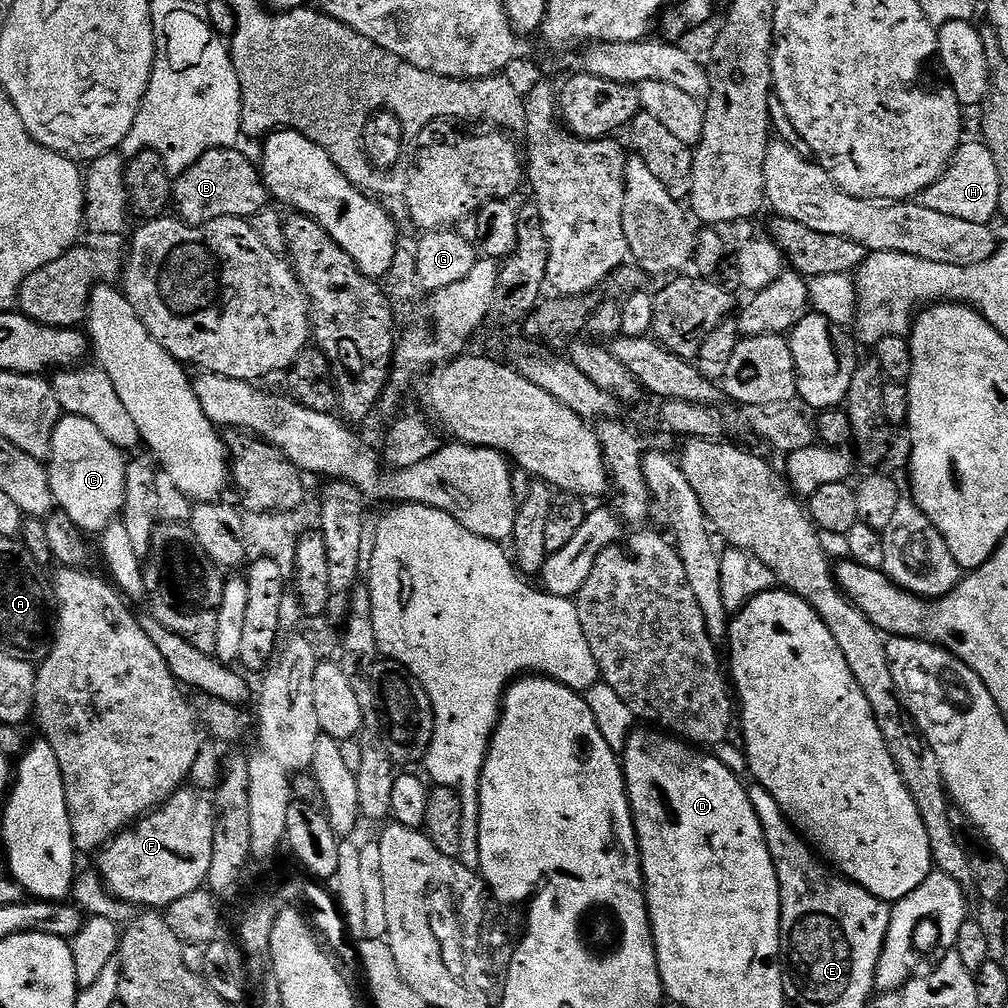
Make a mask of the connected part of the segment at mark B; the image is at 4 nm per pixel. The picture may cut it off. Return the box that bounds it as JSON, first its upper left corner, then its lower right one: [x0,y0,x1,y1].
[174,148,270,224]

